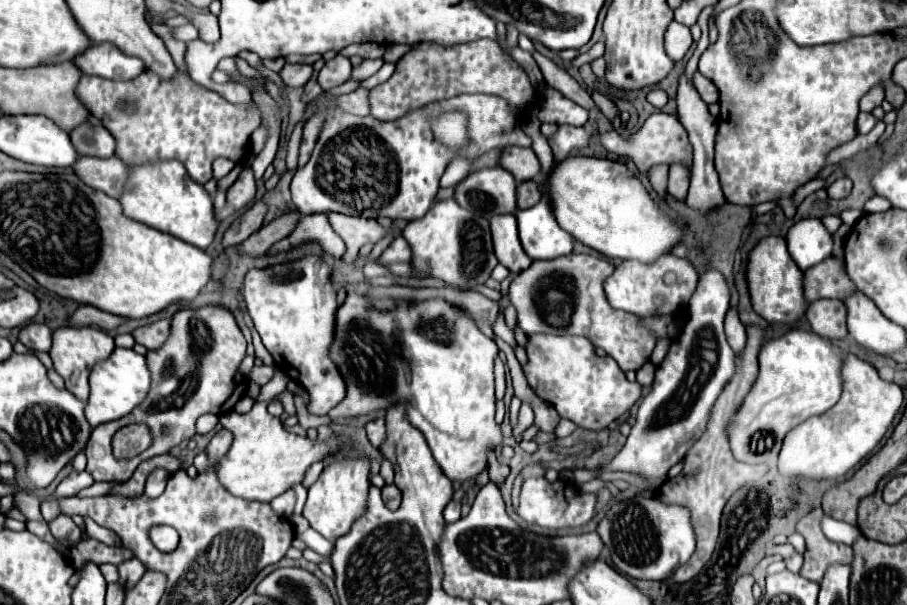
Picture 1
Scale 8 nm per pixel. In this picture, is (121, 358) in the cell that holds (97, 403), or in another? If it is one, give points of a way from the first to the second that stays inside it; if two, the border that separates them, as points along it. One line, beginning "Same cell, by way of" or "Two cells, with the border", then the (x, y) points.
Same cell, by way of (97, 401), (115, 398)

